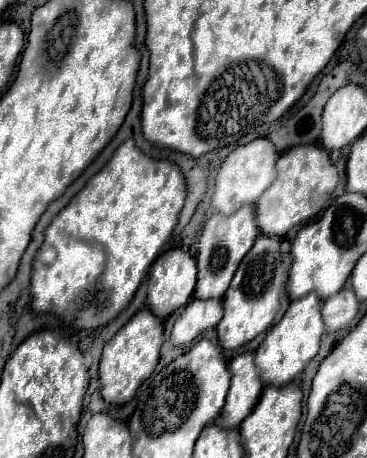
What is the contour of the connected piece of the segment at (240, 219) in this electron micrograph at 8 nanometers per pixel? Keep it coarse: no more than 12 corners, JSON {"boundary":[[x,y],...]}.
{"boundary":[[255,207],[201,233],[197,299],[221,299],[259,229]]}

